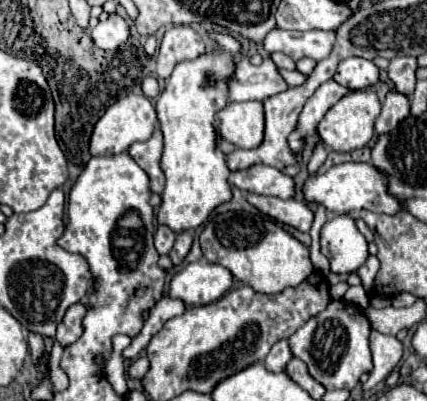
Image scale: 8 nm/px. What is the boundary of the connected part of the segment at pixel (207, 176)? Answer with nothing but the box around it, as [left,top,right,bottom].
[155,33,241,233]

